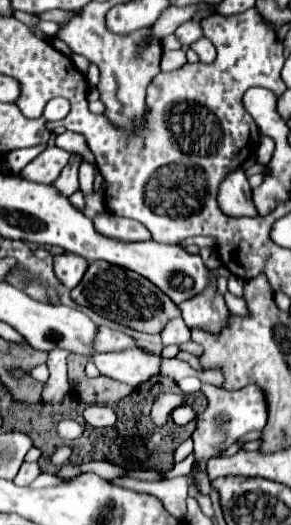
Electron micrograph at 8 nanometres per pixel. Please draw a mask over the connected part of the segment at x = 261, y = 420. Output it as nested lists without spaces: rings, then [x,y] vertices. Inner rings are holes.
[[[203,384],[201,392],[205,393],[208,405],[203,413],[197,415],[197,427],[191,435],[195,443],[195,465],[199,467],[197,473],[193,475],[191,483],[197,487],[201,495],[211,493],[211,483],[207,477],[207,461],[213,457],[219,457],[225,449],[229,449],[233,443],[237,443],[245,433],[251,431],[261,431],[267,423],[267,403],[265,403],[265,393],[257,385],[247,385],[237,391],[225,391],[219,387],[209,384]]]

